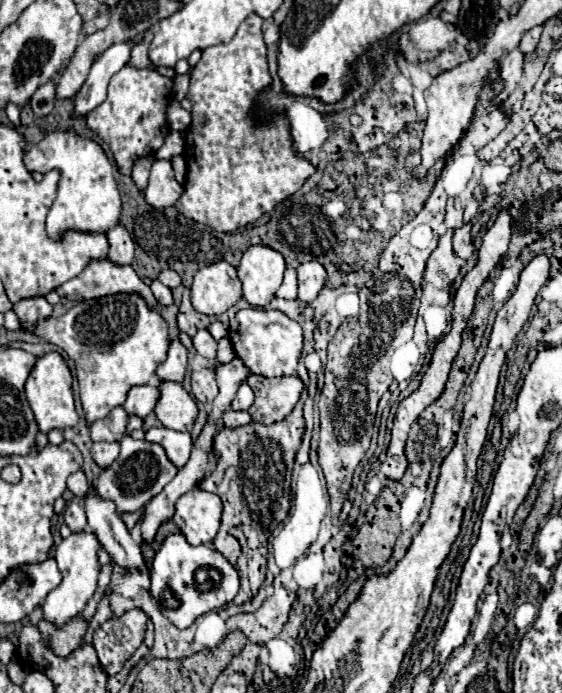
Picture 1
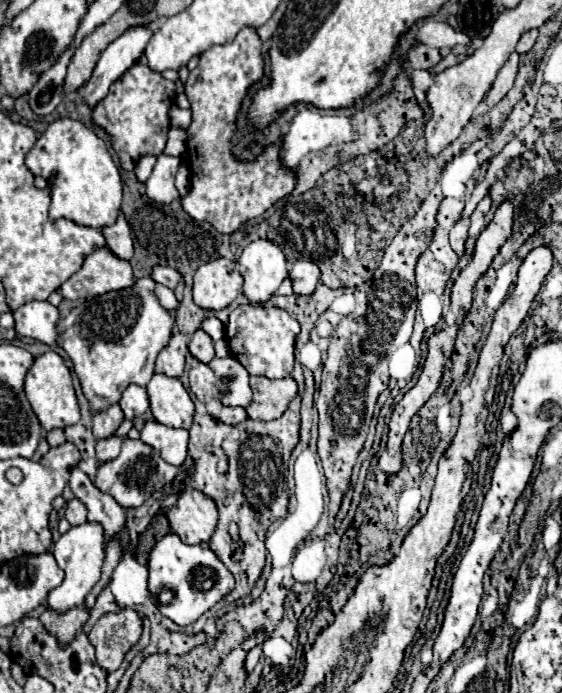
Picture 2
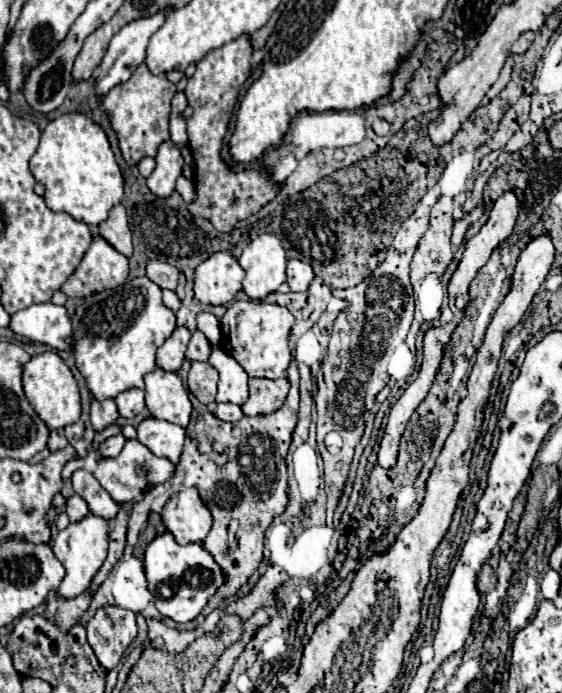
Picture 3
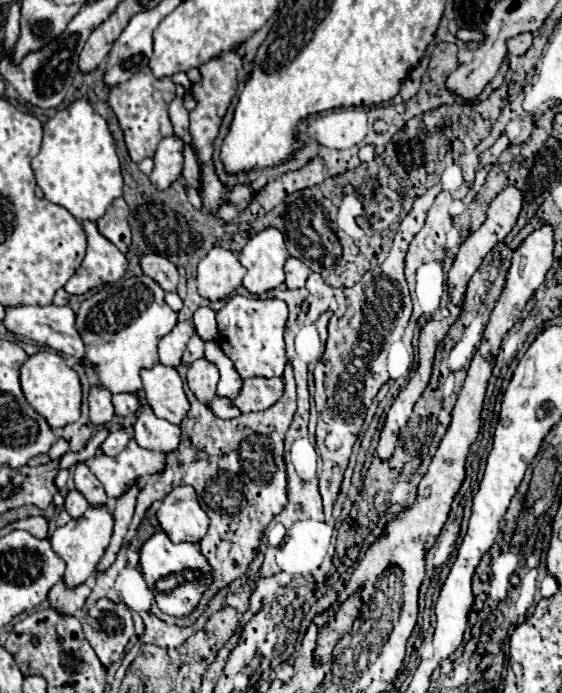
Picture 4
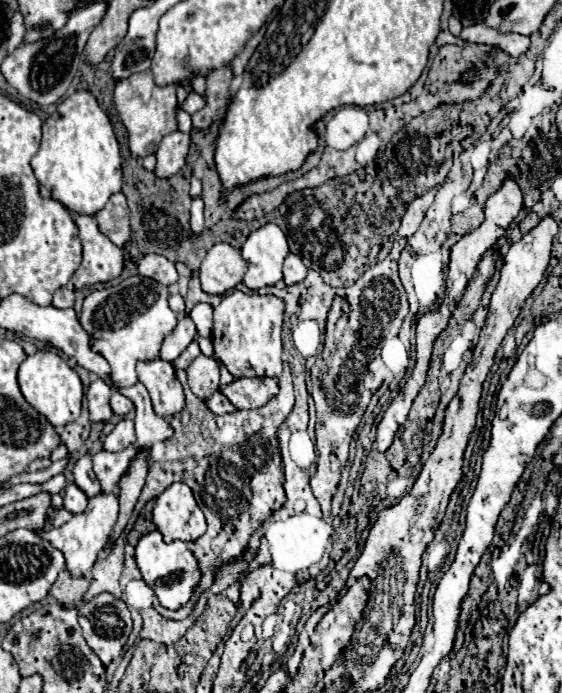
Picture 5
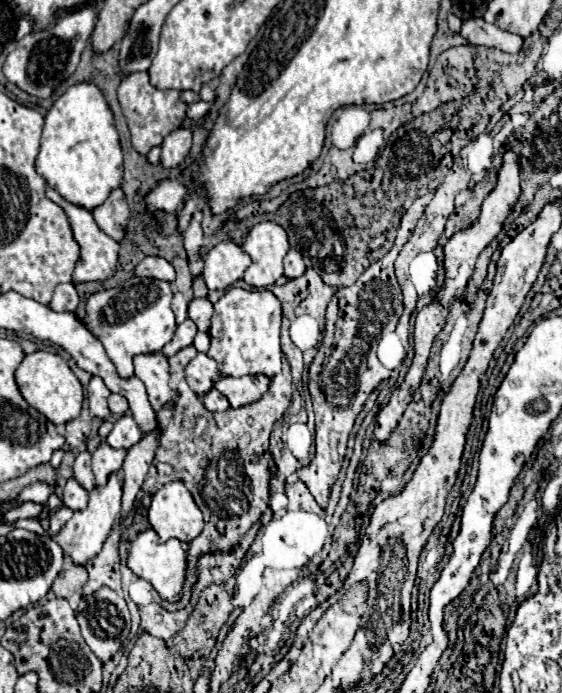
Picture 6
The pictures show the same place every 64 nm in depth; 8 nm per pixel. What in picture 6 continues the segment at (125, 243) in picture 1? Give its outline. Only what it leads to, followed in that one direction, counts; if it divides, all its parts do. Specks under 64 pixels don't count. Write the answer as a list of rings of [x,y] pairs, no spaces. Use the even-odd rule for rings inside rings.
[[[120,188],[112,190],[110,196],[106,198],[106,202],[100,204],[98,208],[94,208],[92,214],[94,214],[98,226],[108,236],[112,236],[116,242],[120,242],[124,238],[124,228],[128,224],[130,210],[128,210],[128,204],[124,200],[124,192]]]

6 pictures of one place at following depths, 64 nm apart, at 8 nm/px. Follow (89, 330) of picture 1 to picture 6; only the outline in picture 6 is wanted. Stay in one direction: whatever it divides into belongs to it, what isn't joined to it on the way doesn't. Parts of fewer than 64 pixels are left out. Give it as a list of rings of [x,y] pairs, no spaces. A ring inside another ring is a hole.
[[[132,276],[122,286],[100,290],[88,298],[84,324],[102,342],[122,378],[130,378],[134,374],[132,358],[136,354],[160,352],[164,344],[172,340],[176,330],[174,312],[170,308],[172,296],[174,292],[170,282]]]

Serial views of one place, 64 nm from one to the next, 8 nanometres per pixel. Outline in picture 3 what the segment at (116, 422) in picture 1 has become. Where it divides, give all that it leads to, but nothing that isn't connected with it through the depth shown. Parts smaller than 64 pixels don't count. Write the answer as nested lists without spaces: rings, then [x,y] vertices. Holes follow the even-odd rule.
[[[92,398],[92,406],[90,406],[90,420],[94,430],[102,430],[110,424],[114,424],[114,420],[118,418],[118,410],[114,400],[96,400]]]

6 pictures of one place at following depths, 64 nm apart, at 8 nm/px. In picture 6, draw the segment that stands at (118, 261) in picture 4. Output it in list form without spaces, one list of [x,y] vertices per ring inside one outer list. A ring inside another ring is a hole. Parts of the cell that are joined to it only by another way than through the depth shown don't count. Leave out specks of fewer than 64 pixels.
[[[46,188],[46,196],[50,200],[54,200],[66,212],[66,216],[70,220],[70,226],[72,226],[74,240],[80,246],[80,260],[76,262],[74,282],[94,282],[94,280],[106,280],[106,278],[110,278],[116,272],[116,264],[118,264],[118,250],[120,250],[118,242],[112,240],[106,232],[102,232],[98,228],[98,224],[96,224],[96,220],[94,220],[94,216],[92,216],[90,210],[64,200],[54,188]]]

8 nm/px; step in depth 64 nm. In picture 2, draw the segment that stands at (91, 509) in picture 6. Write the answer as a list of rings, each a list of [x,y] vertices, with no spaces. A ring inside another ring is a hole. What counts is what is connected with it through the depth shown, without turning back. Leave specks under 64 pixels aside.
[[[84,522],[80,526],[72,526],[66,534],[60,536],[58,542],[54,542],[52,554],[58,562],[58,566],[66,572],[66,578],[58,588],[54,588],[48,594],[48,608],[56,610],[56,612],[66,612],[68,608],[84,602],[86,594],[100,578],[100,568],[102,568],[102,562],[106,556],[104,544],[106,544],[104,528],[100,528],[100,524],[96,524],[96,522]]]

